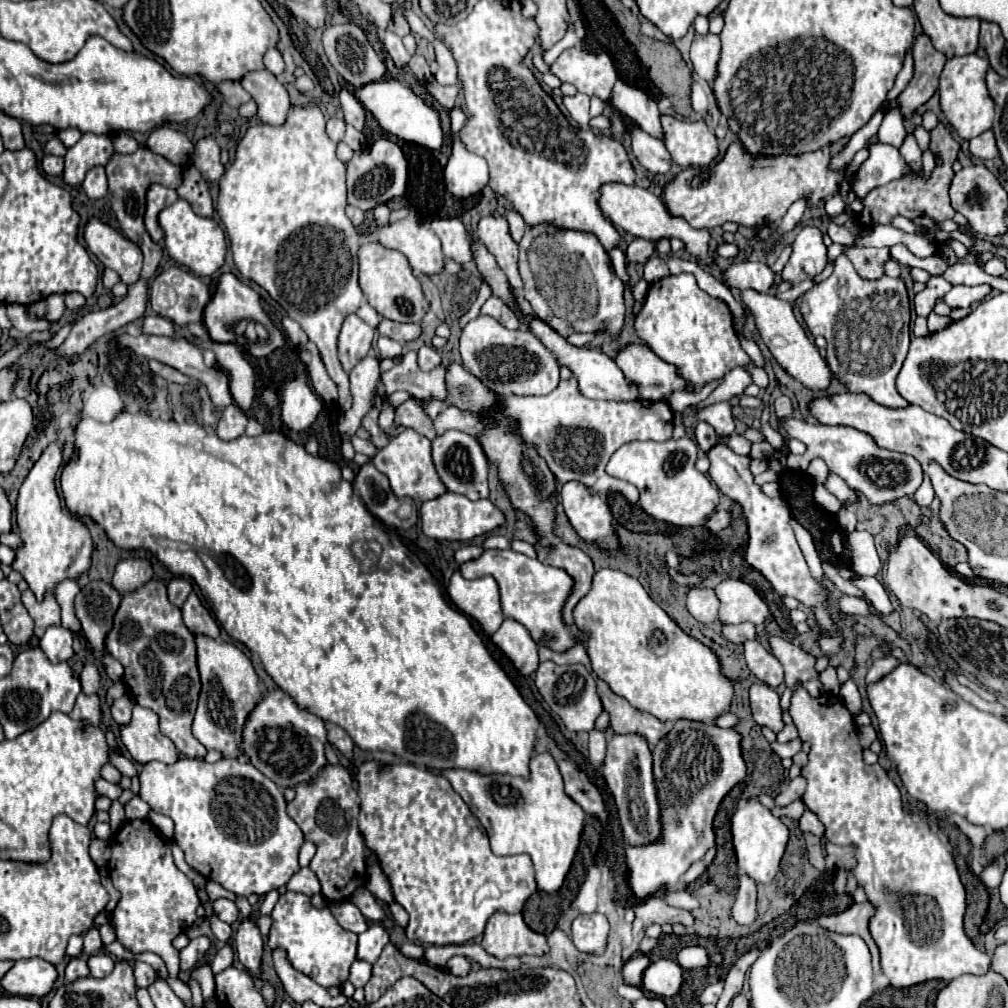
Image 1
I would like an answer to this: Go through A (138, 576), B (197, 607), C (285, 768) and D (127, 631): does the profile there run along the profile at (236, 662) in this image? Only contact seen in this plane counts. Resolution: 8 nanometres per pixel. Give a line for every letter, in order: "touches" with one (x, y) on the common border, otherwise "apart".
A: apart
B: touches (207, 635)
C: touches (246, 721)
D: touches (198, 695)

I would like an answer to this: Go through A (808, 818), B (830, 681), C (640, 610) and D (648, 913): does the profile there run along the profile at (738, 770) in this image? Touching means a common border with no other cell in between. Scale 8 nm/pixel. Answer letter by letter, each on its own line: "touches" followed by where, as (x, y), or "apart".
A: apart
B: apart
C: touches (694, 720)
D: touches (648, 897)

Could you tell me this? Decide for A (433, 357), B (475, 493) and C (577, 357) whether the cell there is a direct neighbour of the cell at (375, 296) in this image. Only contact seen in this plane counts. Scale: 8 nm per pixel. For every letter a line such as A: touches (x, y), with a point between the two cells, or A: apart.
A: apart
B: apart
C: apart

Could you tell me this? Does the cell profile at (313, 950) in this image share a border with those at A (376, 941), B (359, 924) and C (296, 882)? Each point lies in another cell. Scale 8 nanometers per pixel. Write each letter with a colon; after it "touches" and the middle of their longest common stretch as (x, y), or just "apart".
A: touches (356, 947)
B: touches (340, 924)
C: touches (299, 892)

